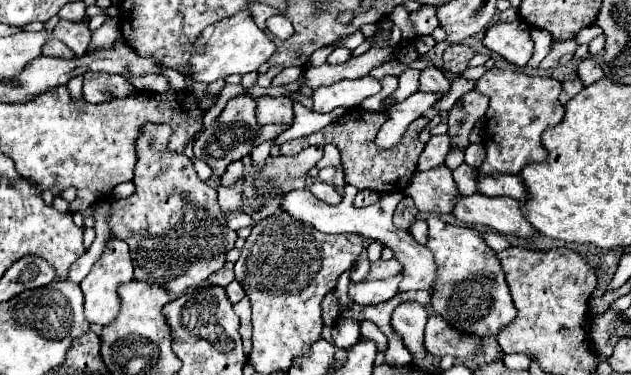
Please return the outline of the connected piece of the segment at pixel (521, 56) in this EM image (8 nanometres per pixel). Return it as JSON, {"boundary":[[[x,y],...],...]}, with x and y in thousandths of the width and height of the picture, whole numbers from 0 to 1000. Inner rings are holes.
{"boundary":[[[827,53],[815,59],[786,59],[767,91],[767,123],[799,149],[818,176],[834,176],[846,139],[846,112],[840,80]]]}

